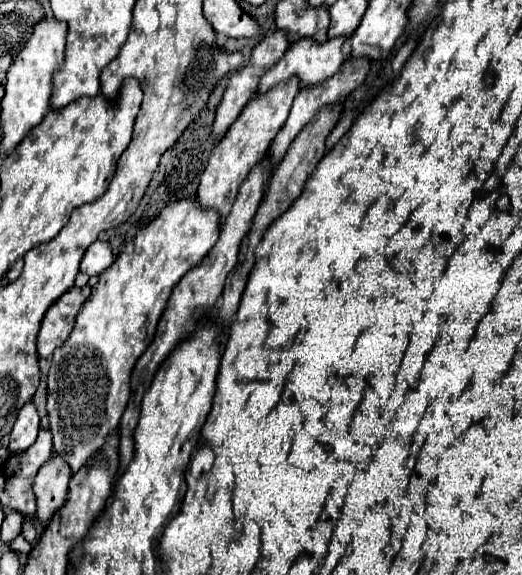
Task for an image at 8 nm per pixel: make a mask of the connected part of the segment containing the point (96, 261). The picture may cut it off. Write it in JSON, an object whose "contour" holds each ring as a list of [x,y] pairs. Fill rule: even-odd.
{"contour":[[[95,241],[81,261],[81,271],[87,275],[99,275],[113,263],[113,253],[109,241]]]}

